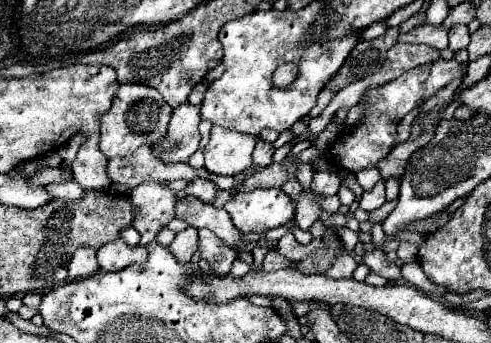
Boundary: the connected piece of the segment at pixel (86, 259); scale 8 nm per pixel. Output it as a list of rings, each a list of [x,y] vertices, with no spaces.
[[[82,247],[76,249],[76,253],[70,259],[68,273],[72,279],[84,279],[94,273],[98,273],[98,261],[96,261],[96,249],[92,247]]]

